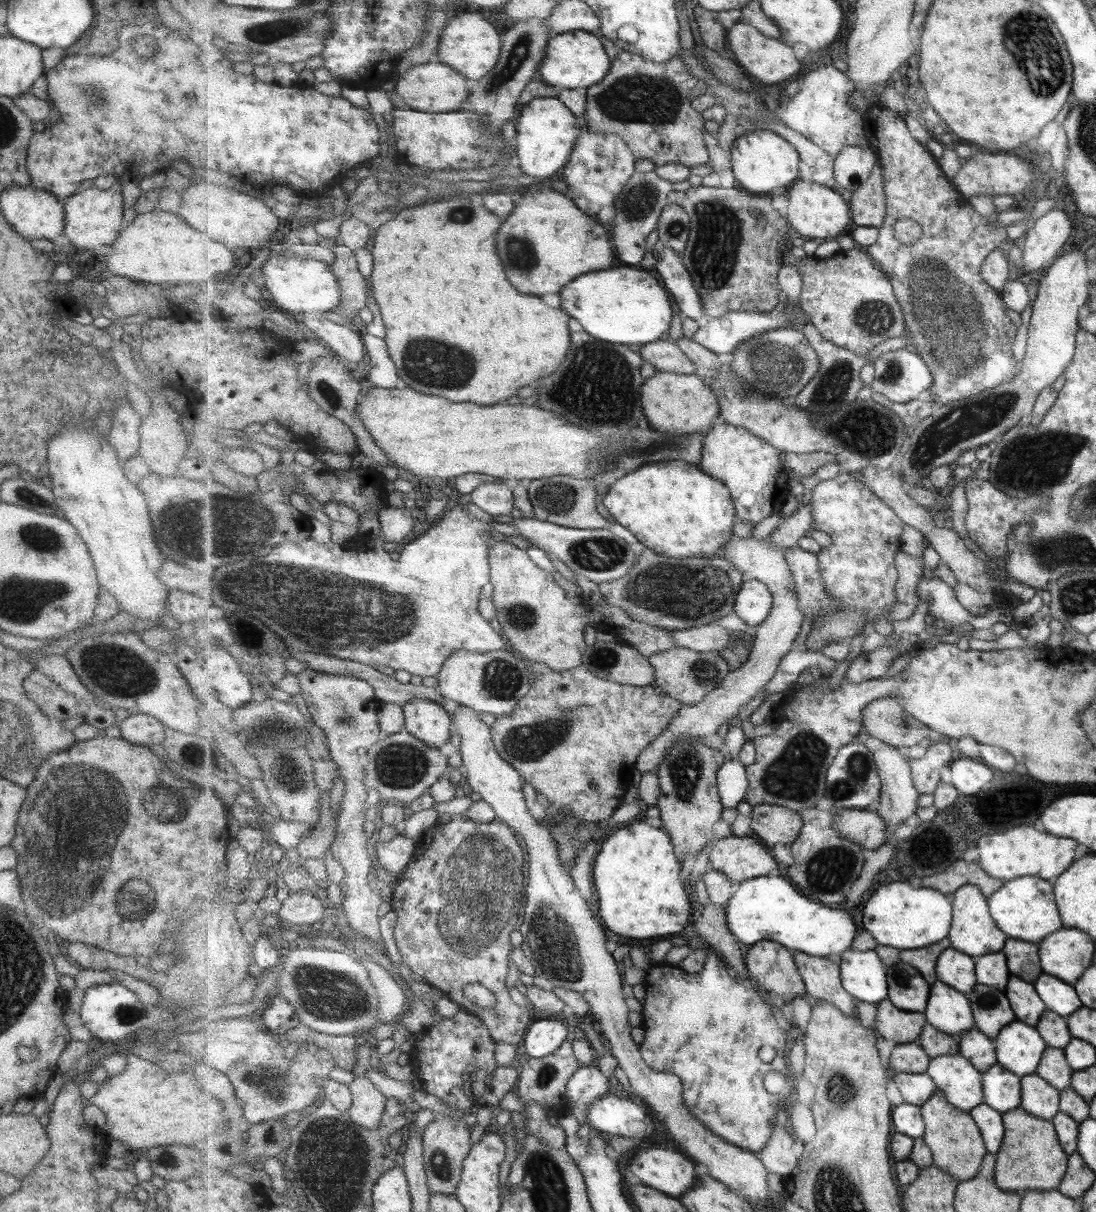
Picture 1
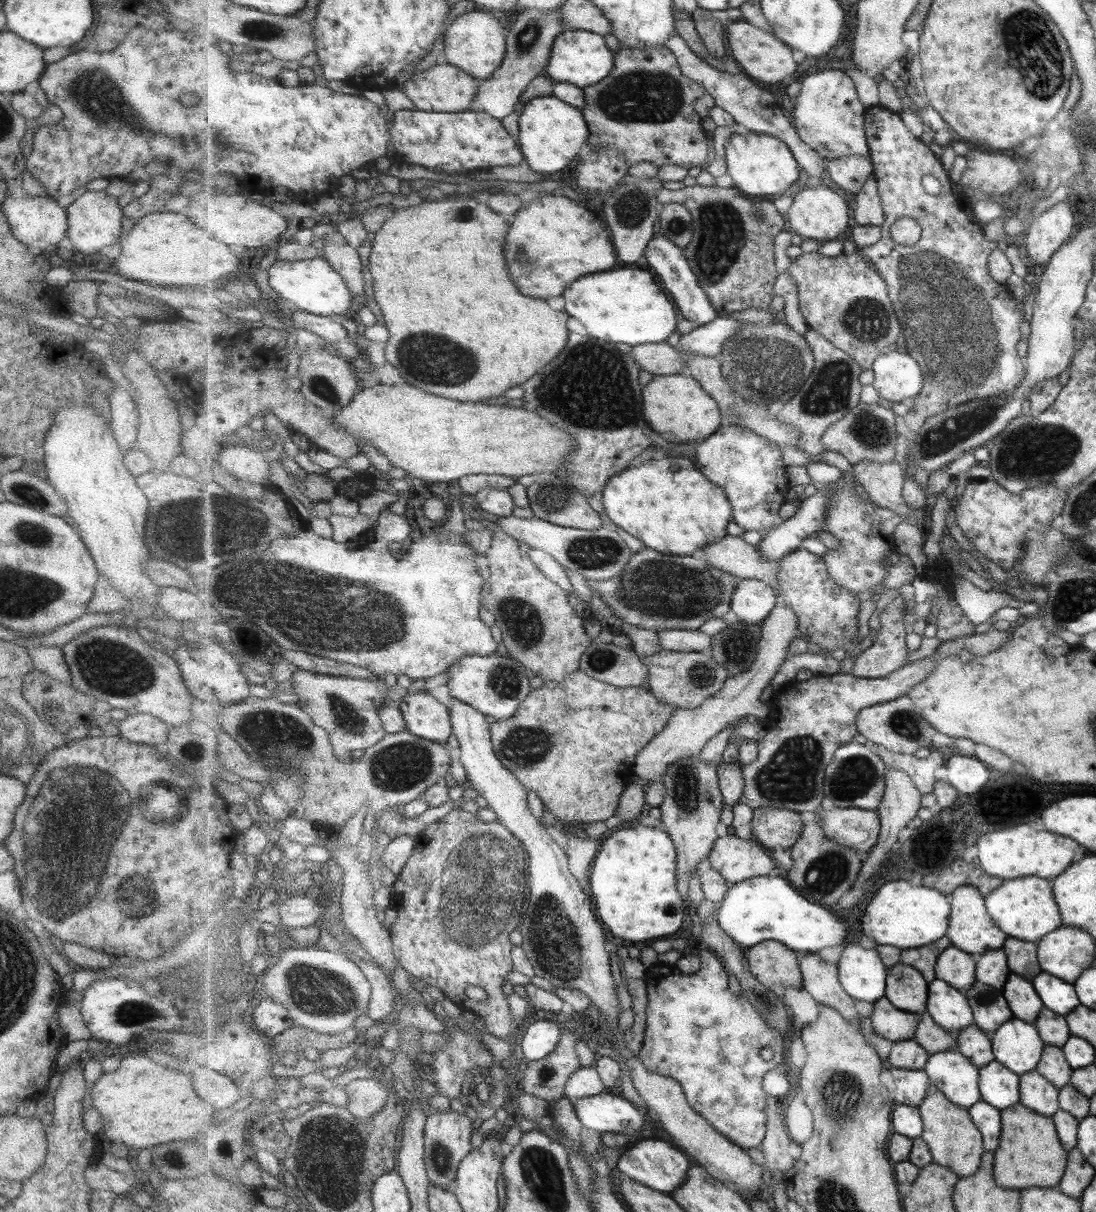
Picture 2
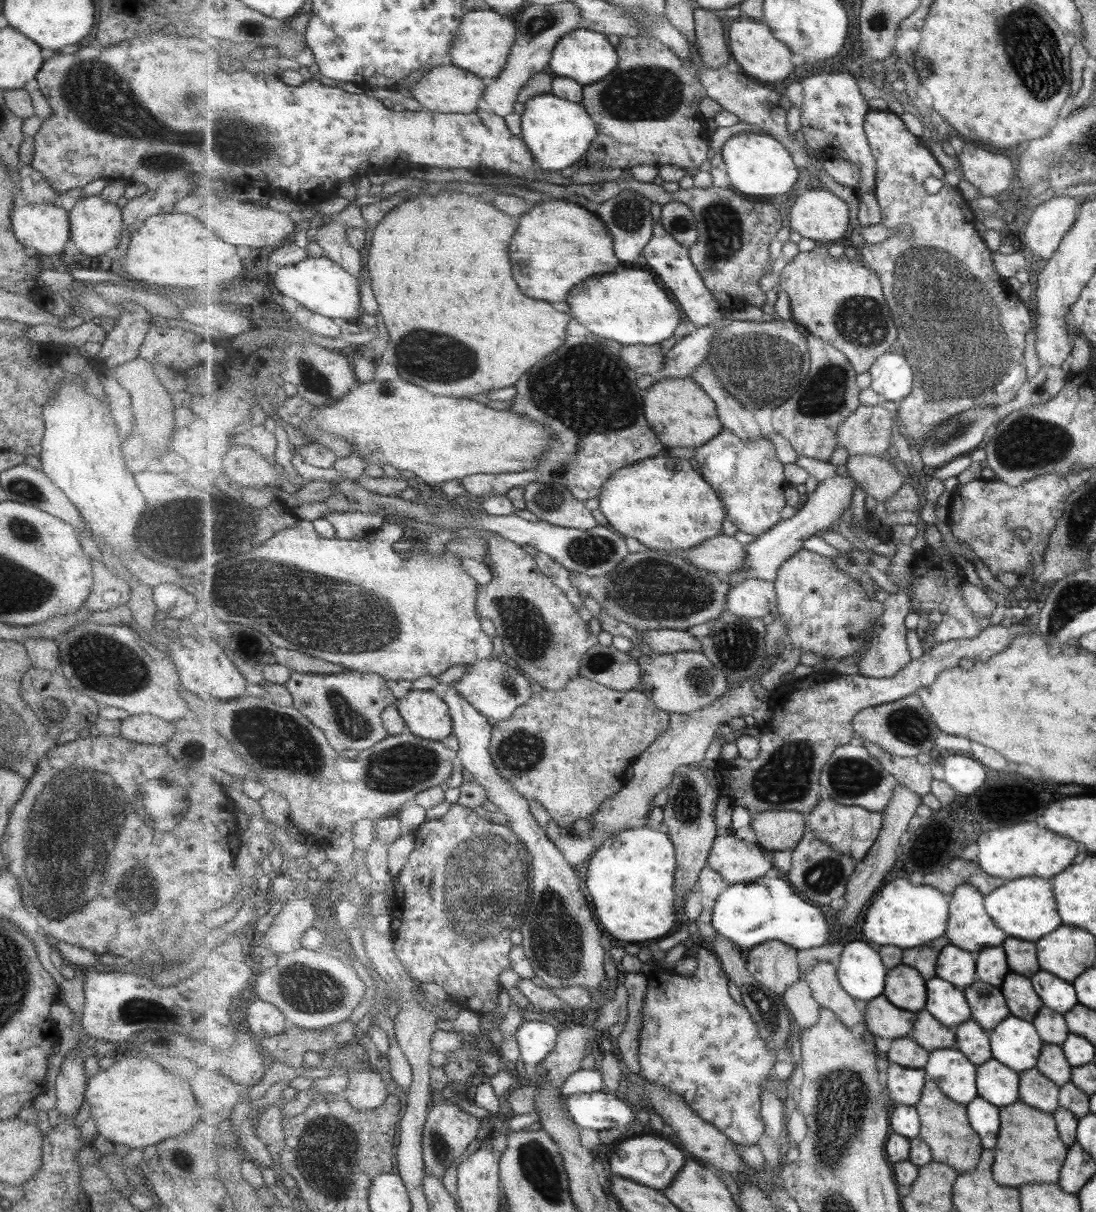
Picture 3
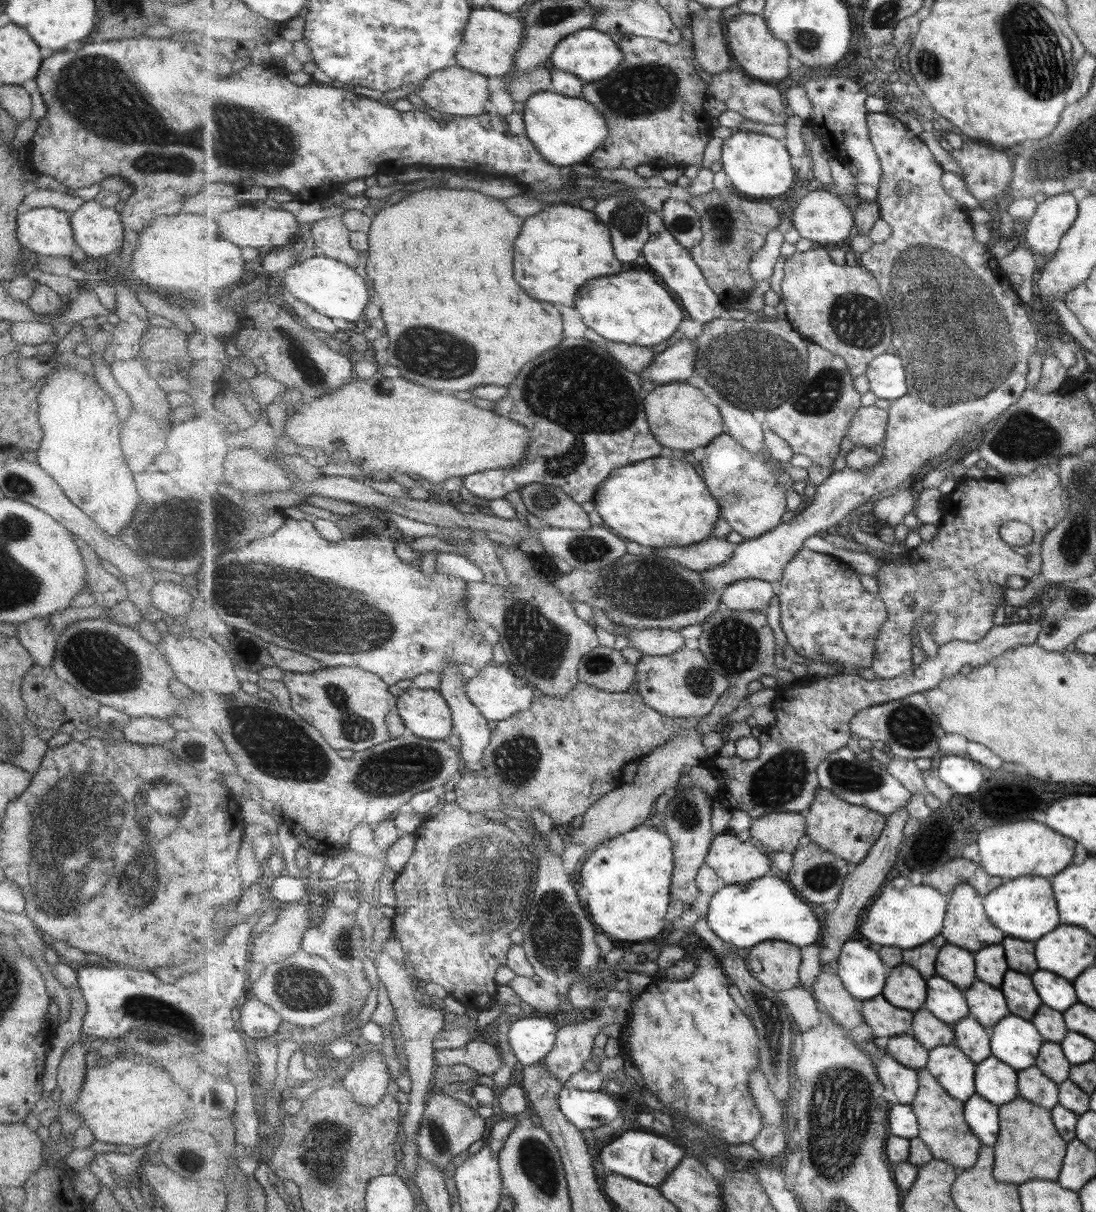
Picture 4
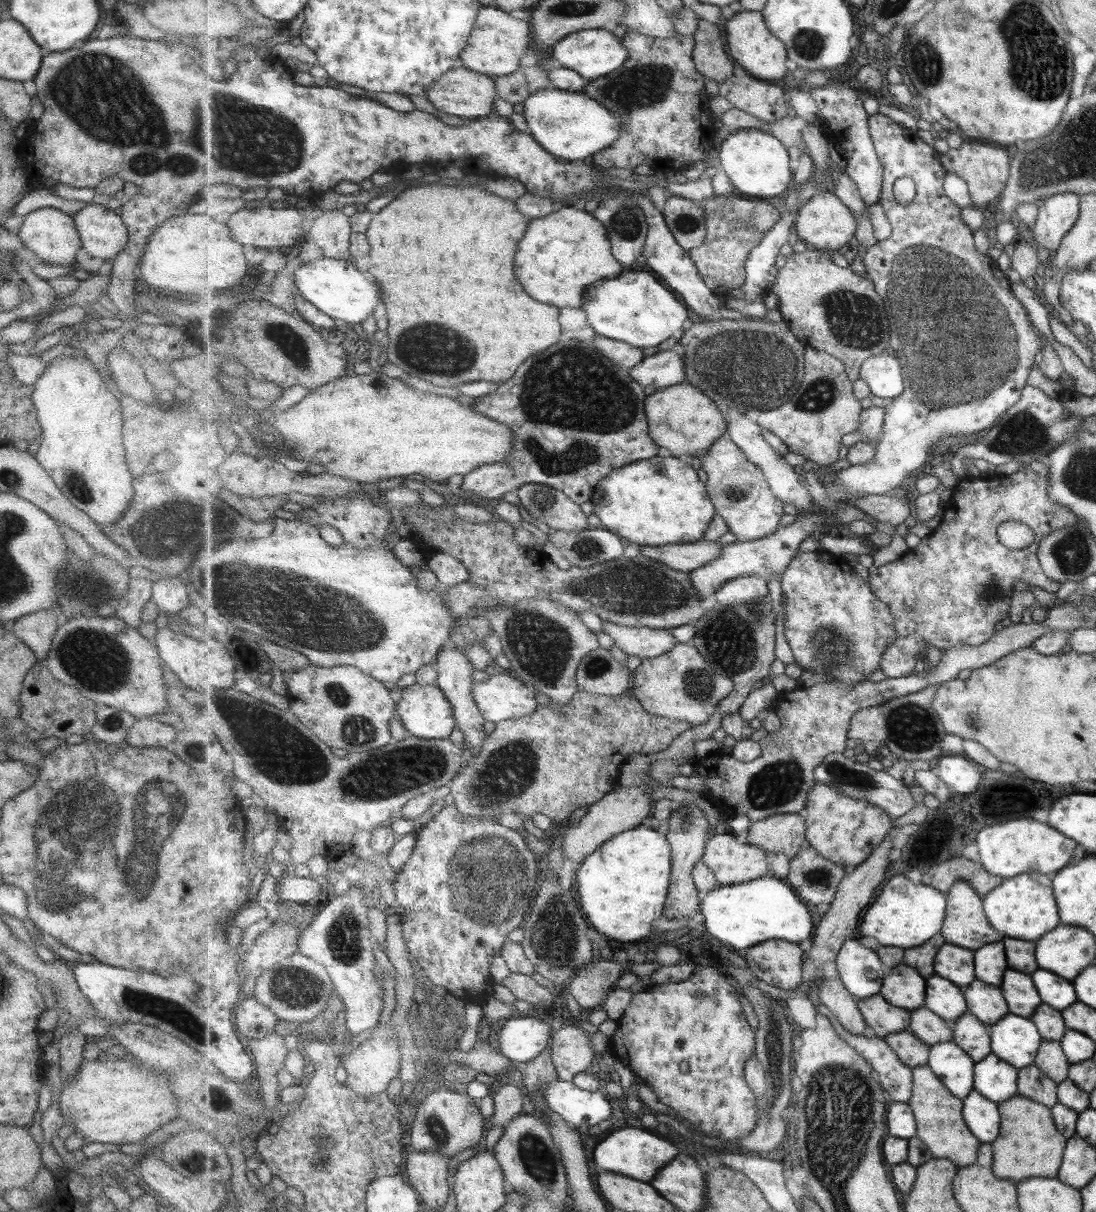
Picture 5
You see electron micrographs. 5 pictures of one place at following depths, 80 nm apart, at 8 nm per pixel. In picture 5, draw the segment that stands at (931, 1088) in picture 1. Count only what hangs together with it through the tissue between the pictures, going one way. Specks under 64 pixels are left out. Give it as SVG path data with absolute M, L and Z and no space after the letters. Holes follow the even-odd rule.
M822 1003L815 1005L815 1010L817 1014L825 1015L835 1032L871 1063L892 1101L909 1102L914 1093L913 1070L899 1058L895 1050L891 1049L885 1038L866 1038L863 1035L851 1034Z

